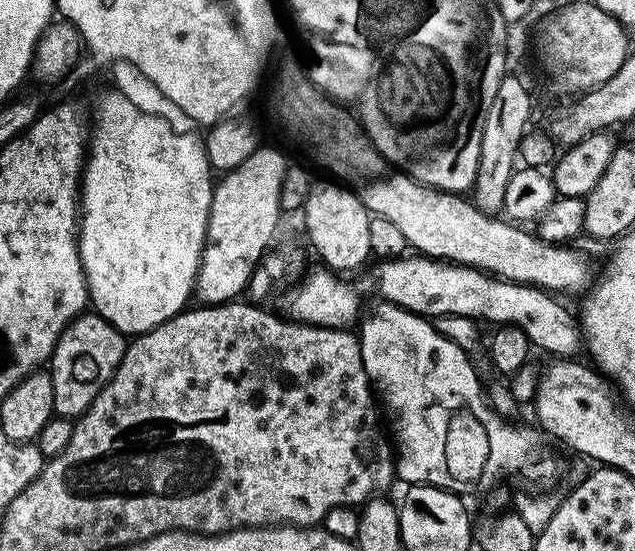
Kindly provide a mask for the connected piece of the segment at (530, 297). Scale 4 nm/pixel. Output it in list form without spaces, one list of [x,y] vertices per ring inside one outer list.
[[[398,258],[386,263],[381,272],[381,292],[386,301],[396,304],[416,316],[444,318],[468,316],[474,322],[486,320],[492,326],[512,326],[520,330],[534,349],[542,348],[553,358],[573,358],[583,344],[580,327],[569,317],[560,299],[527,284],[514,284],[490,276],[475,268],[458,266],[452,262],[438,266],[433,262],[408,264],[408,259]]]

